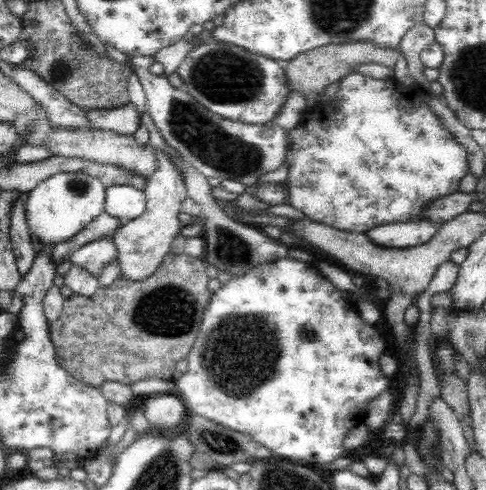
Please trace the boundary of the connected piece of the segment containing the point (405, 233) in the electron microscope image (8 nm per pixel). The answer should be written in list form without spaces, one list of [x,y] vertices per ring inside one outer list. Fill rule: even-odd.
[[[426,219],[418,222],[384,224],[368,230],[365,235],[378,246],[409,249],[428,242],[439,225]]]

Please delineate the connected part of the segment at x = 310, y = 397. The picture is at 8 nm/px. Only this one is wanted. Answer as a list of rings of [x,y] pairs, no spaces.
[[[289,256],[274,262],[264,262],[242,275],[234,275],[230,281],[221,284],[220,290],[211,295],[210,302],[204,312],[204,326],[200,327],[194,346],[188,354],[188,372],[175,380],[174,389],[182,396],[188,413],[200,415],[216,424],[224,425],[236,432],[249,434],[256,442],[271,450],[282,458],[290,458],[290,462],[302,461],[304,464],[328,464],[344,454],[344,437],[348,430],[365,422],[367,406],[382,391],[389,390],[389,380],[381,374],[379,358],[384,357],[386,344],[374,325],[367,323],[358,312],[355,303],[346,300],[338,290],[313,264],[299,261]]]

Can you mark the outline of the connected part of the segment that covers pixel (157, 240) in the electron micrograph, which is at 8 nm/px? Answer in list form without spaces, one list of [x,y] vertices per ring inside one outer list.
[[[158,150],[155,152],[158,166],[143,189],[147,198],[144,214],[135,220],[122,223],[120,229],[112,234],[112,239],[119,252],[119,276],[134,282],[148,278],[158,270],[163,258],[170,252],[172,240],[181,234],[184,227],[178,215],[181,212],[182,201],[187,197],[185,181],[181,171],[173,165],[173,160],[165,152]]]

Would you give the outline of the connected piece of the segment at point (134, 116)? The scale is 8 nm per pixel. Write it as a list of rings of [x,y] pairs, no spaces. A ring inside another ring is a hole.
[[[127,105],[114,109],[86,109],[88,123],[92,129],[135,134],[139,126],[139,117],[134,106]]]

